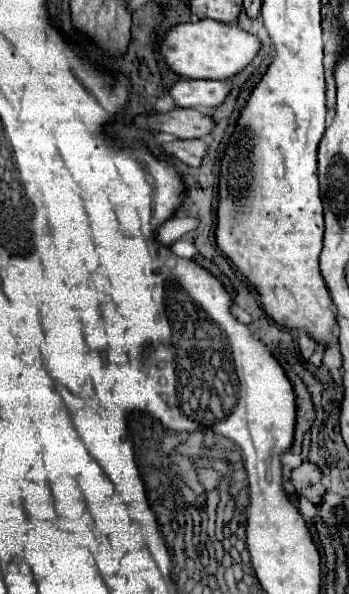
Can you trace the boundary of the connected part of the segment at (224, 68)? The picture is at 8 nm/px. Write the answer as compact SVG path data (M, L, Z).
M213 19L175 25L165 31L159 45L165 65L183 79L229 79L247 67L259 49L259 41L253 35L245 33L237 25Z

